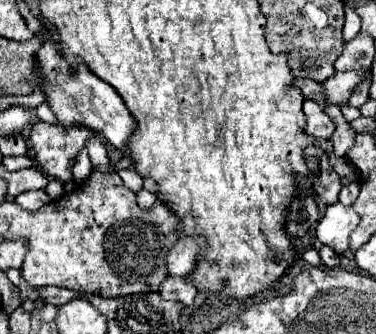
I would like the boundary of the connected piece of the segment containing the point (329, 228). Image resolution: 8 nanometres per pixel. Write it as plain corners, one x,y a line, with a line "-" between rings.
340,202
326,208
324,218
316,226
316,236
322,244
330,246
336,254
348,250
350,234
360,224
360,216
354,212
352,206
342,206

